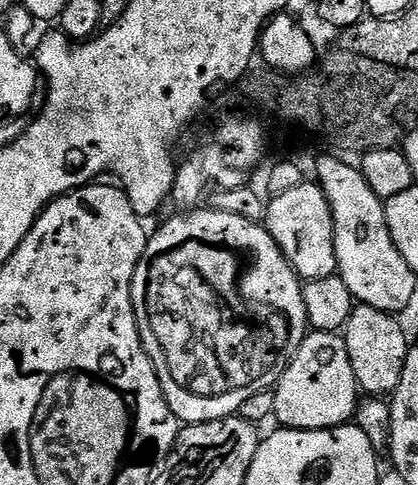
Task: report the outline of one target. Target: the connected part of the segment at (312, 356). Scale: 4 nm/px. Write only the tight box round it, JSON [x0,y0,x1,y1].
[273,330,359,431]

